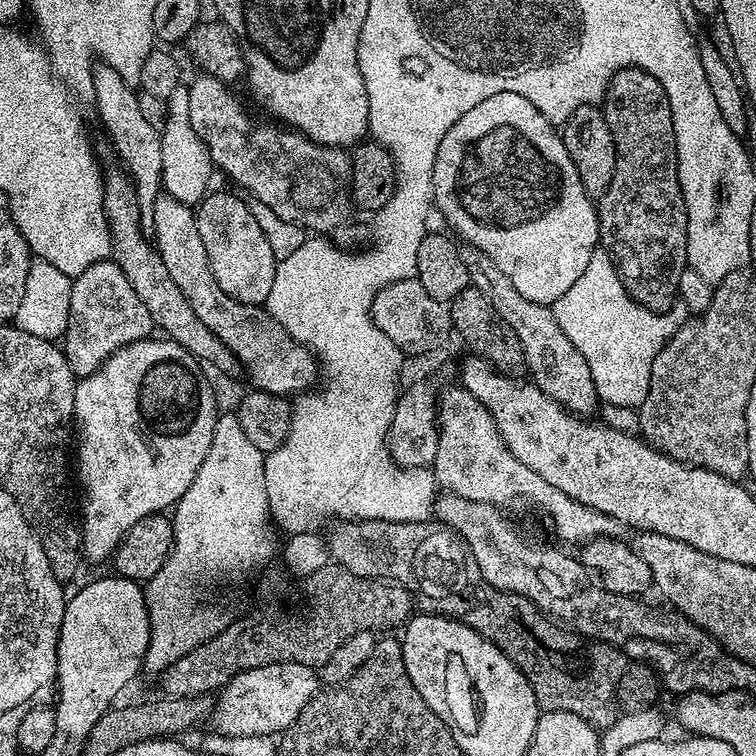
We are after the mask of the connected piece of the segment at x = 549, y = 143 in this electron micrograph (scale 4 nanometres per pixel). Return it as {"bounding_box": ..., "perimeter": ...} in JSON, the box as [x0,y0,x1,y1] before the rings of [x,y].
{"bounding_box":[432,92,600,306],"perimeter":[[[513,92],[490,94],[490,98],[486,98],[486,102],[478,102],[478,106],[474,106],[474,110],[466,110],[466,114],[462,114],[462,118],[458,118],[458,122],[454,122],[454,126],[450,126],[450,130],[446,130],[446,134],[438,146],[438,154],[434,158],[432,199],[435,211],[437,213],[440,211],[444,215],[445,222],[453,228],[451,231],[463,243],[478,246],[478,250],[482,250],[482,254],[490,254],[490,258],[494,258],[494,266],[498,266],[498,270],[502,270],[502,274],[506,274],[510,278],[510,282],[514,282],[518,294],[522,294],[522,298],[530,298],[530,302],[549,306],[555,304],[558,298],[562,298],[562,294],[566,294],[566,290],[570,290],[570,286],[574,286],[574,282],[578,282],[582,270],[586,270],[590,258],[598,251],[600,223],[596,213],[597,205],[594,203],[593,197],[586,194],[586,190],[582,186],[582,178],[578,178],[578,170],[574,166],[574,162],[570,162],[570,154],[564,145],[563,135],[557,131],[552,121],[547,120],[533,104],[526,102],[526,98],[522,98],[522,94]]]}

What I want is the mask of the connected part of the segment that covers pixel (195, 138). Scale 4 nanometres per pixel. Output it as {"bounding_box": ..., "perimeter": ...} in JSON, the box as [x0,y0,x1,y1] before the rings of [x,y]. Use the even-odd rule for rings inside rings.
{"bounding_box":[160,86,214,206],"perimeter":[[[181,86],[170,94],[166,101],[168,117],[160,128],[160,141],[162,142],[162,188],[169,196],[178,202],[189,206],[199,205],[205,196],[209,195],[208,179],[214,173],[214,165],[208,148],[194,130],[190,122],[190,98],[187,87]]]}

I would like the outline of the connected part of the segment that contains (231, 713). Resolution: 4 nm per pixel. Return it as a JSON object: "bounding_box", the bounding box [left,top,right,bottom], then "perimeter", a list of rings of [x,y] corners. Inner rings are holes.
{"bounding_box":[210,662,322,738],"perimeter":[[[282,662],[246,670],[230,678],[230,682],[219,689],[210,717],[211,727],[218,734],[230,738],[275,737],[287,732],[321,688],[322,681],[317,669],[298,662]]]}

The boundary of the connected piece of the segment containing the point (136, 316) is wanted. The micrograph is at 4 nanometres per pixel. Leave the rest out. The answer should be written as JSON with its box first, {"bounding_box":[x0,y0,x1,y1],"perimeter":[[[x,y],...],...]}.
{"bounding_box":[62,258,153,377],"perimeter":[[[109,258],[94,262],[90,270],[82,270],[82,274],[74,277],[70,290],[68,331],[63,337],[62,347],[66,362],[76,377],[94,374],[94,370],[101,368],[119,348],[147,340],[153,332],[150,310],[142,306],[138,294],[134,294],[134,286],[130,286],[126,274],[122,274],[115,260]]]}

